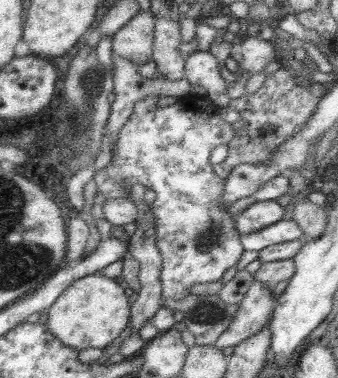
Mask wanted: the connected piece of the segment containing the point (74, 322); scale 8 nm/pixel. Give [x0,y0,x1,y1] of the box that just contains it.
[47,271,131,350]

